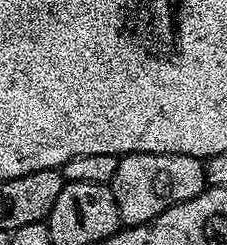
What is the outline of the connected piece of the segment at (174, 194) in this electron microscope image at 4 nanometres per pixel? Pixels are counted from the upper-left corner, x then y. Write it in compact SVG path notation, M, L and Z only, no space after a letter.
M132 153L121 156L108 186L112 189L112 197L116 197L116 209L122 223L127 227L152 221L160 217L164 209L172 209L172 205L192 201L192 197L207 188L203 160L191 155L168 153Z

